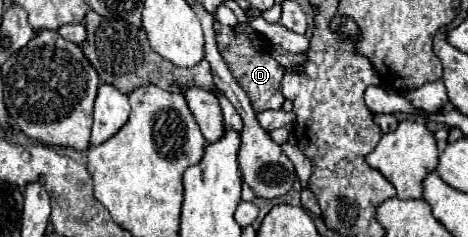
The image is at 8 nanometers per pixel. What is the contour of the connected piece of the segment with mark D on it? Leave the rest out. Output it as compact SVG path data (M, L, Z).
M251 22L237 24L235 28L233 26L217 24L215 34L217 34L215 38L217 38L217 46L219 46L219 52L221 52L223 60L227 62L229 70L237 78L239 86L247 92L255 112L263 112L263 110L269 110L269 108L271 110L279 110L283 106L283 102L285 102L285 98L281 94L281 80L283 80L285 68L269 52L257 50L253 46L251 36L255 36L255 30L253 30Z

